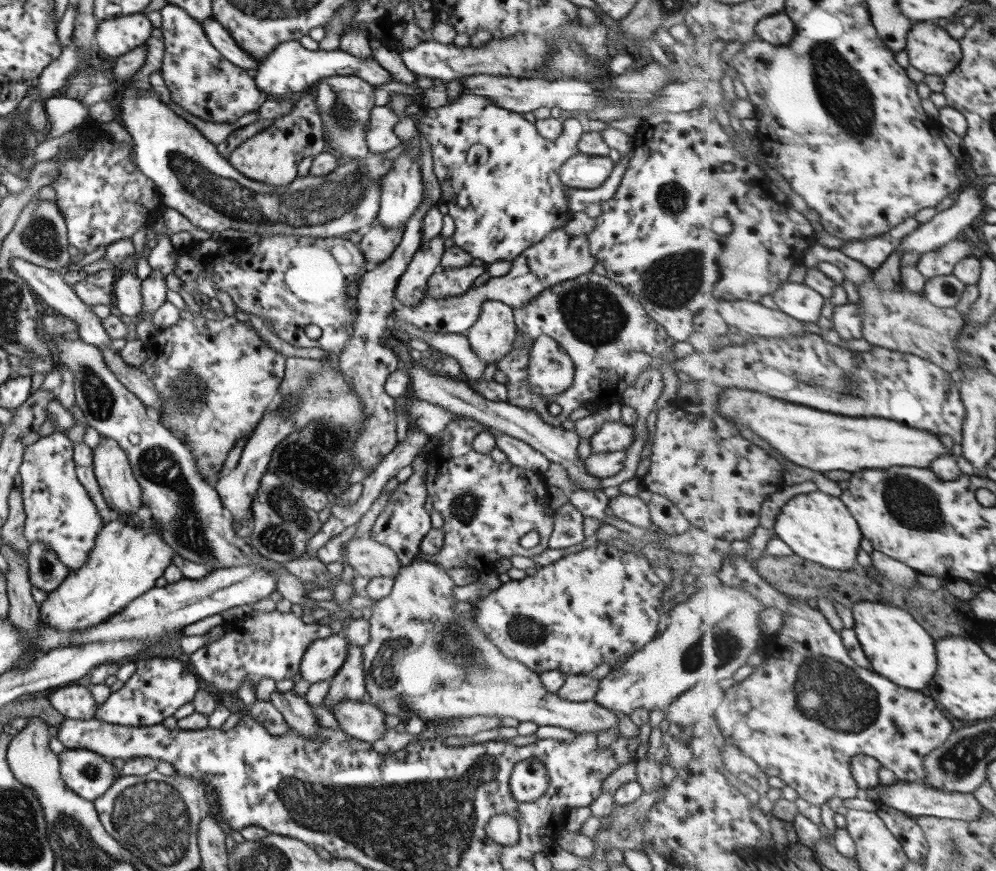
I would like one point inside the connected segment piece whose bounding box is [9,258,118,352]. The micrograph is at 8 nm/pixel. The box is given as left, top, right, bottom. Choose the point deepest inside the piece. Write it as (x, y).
(47, 284)

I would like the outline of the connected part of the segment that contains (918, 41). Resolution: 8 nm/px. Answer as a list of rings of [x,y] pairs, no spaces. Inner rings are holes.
[[[916,22],[906,48],[911,65],[926,75],[946,78],[959,68],[964,58],[961,40],[936,22]]]

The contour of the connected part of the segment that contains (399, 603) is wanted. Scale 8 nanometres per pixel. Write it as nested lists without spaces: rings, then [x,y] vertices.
[[[416,558],[413,564],[400,568],[391,594],[376,600],[371,606],[372,616],[367,621],[370,640],[362,647],[362,668],[365,690],[374,707],[390,716],[404,712],[426,722],[442,718],[498,716],[501,719],[516,718],[520,723],[534,722],[538,726],[560,726],[575,733],[618,728],[618,717],[614,711],[599,706],[594,700],[571,702],[562,700],[556,693],[547,692],[537,672],[504,655],[473,620],[459,620],[458,614],[454,614],[457,600],[453,593],[456,587],[454,580],[436,563]]]

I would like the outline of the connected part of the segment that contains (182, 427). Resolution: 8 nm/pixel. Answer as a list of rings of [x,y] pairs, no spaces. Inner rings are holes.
[[[191,309],[180,310],[174,326],[157,329],[156,334],[144,342],[146,361],[142,369],[156,391],[160,393],[159,420],[168,427],[196,457],[198,473],[208,482],[216,483],[224,468],[229,450],[238,439],[249,436],[262,420],[264,413],[274,406],[284,379],[286,357],[270,349],[262,341],[252,324],[238,322],[235,316],[222,320],[208,320]]]

